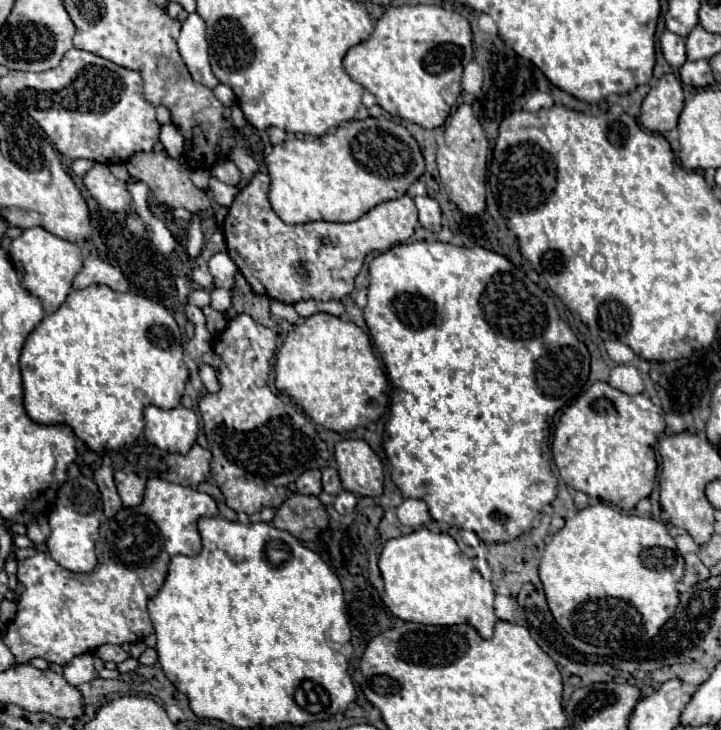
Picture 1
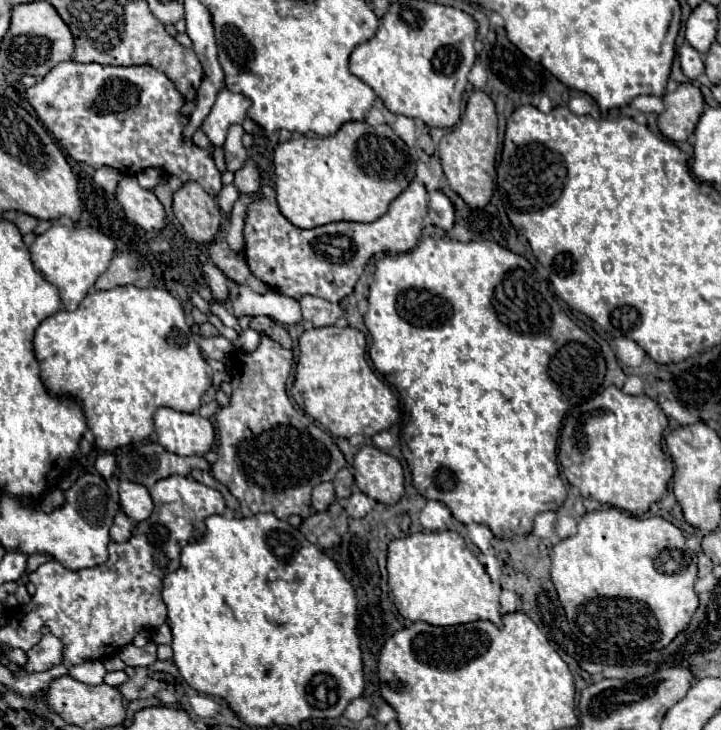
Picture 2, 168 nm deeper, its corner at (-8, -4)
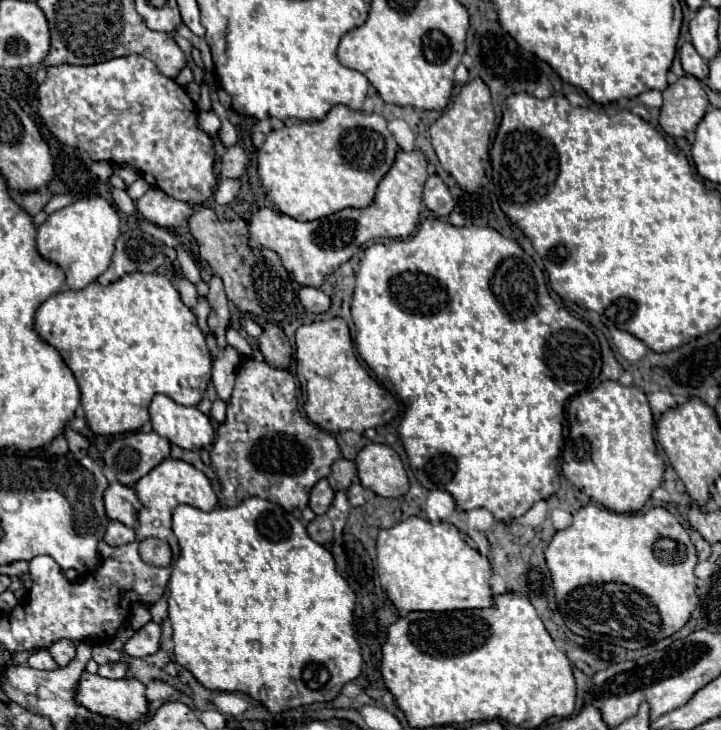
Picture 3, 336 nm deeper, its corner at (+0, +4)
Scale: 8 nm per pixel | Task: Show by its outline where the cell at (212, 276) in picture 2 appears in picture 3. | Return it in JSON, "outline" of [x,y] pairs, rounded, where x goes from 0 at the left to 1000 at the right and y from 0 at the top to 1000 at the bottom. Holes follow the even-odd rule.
{"outline":[[[295,379],[290,385],[290,404],[287,404],[290,415],[293,415],[293,432],[290,432],[290,453],[295,456],[298,462],[298,470],[304,475],[312,475],[315,473],[315,464],[312,464],[312,456],[320,445],[320,429],[318,429],[318,418],[315,418],[315,407],[312,407],[312,399],[309,399],[309,388],[304,379]]]}

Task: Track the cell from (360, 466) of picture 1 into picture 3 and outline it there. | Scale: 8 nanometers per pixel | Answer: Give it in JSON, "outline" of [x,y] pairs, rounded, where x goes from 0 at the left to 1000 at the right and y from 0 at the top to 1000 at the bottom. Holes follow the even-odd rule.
{"outline":[[[512,607],[495,626],[501,664],[528,681],[559,681],[567,673],[567,656],[553,623],[528,607]]]}

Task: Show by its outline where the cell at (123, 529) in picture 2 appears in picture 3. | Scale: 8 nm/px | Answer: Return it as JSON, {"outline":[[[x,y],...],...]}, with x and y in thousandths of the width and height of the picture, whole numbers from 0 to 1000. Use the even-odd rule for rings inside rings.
{"outline":[[[154,714],[151,722],[148,722],[148,730],[146,730],[146,744],[154,747],[154,749],[168,749],[168,747],[176,747],[187,738],[187,727],[173,722],[171,716],[165,714]]]}

